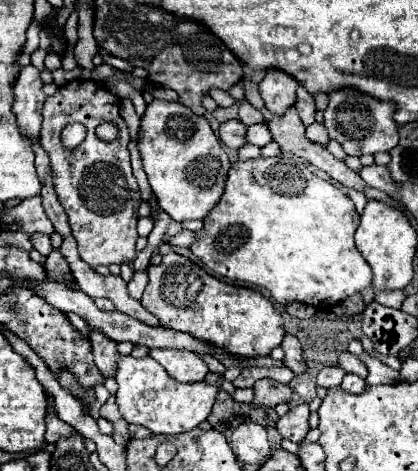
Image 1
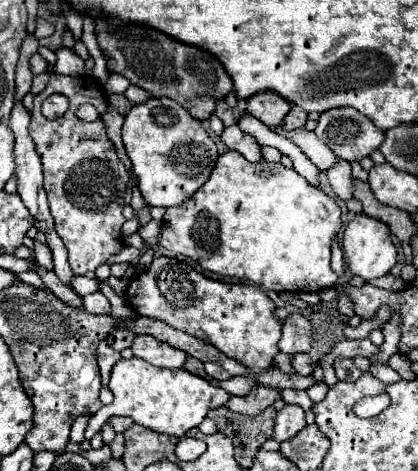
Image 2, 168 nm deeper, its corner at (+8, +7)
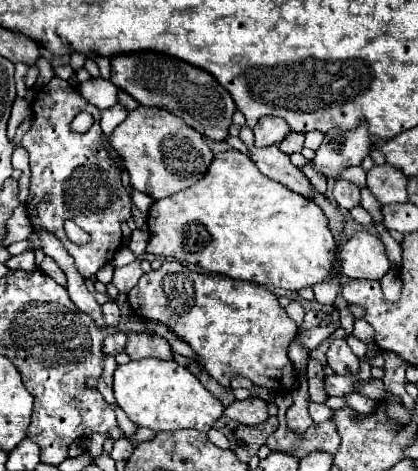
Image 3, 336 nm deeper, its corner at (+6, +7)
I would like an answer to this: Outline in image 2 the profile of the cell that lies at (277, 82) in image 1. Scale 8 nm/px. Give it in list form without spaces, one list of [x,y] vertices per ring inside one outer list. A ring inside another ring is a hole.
[[[258,93],[248,101],[246,111],[258,121],[262,121],[266,127],[274,129],[284,123],[284,117],[290,111],[290,103],[276,93]]]

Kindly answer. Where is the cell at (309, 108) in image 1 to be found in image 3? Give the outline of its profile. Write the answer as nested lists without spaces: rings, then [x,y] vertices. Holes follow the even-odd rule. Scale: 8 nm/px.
[[[290,131],[286,139],[278,143],[278,149],[282,149],[284,153],[296,153],[302,151],[302,147],[304,147],[304,133],[294,133],[294,131]]]

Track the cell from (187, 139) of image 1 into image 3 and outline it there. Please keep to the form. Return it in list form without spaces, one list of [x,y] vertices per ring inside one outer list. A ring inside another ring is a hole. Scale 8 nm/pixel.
[[[140,105],[130,111],[128,117],[112,131],[110,141],[112,147],[126,159],[130,183],[156,201],[192,187],[206,175],[214,159],[206,139],[196,129],[160,107]]]

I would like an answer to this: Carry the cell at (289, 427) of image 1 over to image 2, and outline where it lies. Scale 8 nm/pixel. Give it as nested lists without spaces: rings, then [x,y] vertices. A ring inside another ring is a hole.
[[[284,405],[278,413],[276,413],[276,423],[274,423],[274,441],[286,441],[290,437],[294,437],[296,433],[300,433],[306,427],[306,419],[304,419],[304,409],[298,405]]]

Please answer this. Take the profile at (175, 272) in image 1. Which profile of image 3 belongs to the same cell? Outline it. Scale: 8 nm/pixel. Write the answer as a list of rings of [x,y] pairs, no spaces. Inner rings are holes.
[[[164,261],[158,271],[148,271],[140,277],[138,285],[128,293],[128,303],[138,317],[154,319],[184,339],[200,357],[202,367],[224,387],[230,385],[234,375],[242,375],[256,385],[264,385],[272,393],[292,391],[296,385],[296,375],[288,359],[288,347],[298,331],[296,323],[278,305],[278,299],[266,287],[222,277],[222,275],[202,275],[190,271],[178,261]]]

